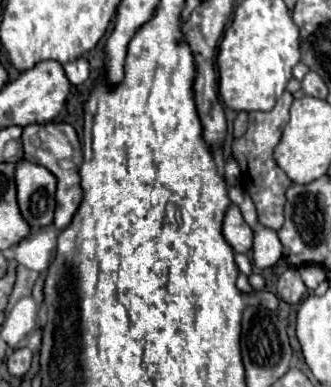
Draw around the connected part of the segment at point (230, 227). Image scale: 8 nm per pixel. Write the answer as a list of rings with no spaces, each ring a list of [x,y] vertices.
[[[230,206],[224,218],[224,226],[222,226],[222,234],[226,238],[226,242],[240,254],[248,254],[252,250],[252,230],[250,226],[244,222],[238,206]]]

